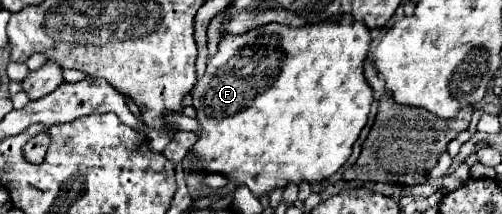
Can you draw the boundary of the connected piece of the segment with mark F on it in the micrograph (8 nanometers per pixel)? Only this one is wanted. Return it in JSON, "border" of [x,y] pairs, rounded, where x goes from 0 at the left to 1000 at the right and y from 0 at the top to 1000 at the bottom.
{"border":[[[687,75],[679,103],[671,112],[627,112],[627,121],[604,121],[604,131],[576,131],[576,121],[560,121],[560,112],[532,112],[520,131],[508,131],[492,159],[480,168],[448,168],[436,196],[436,234],[432,252],[412,290],[412,327],[404,346],[400,374],[392,374],[392,393],[384,402],[380,458],[384,458],[384,505],[392,514],[392,570],[400,579],[400,617],[392,664],[380,692],[380,729],[384,729],[384,766],[376,776],[380,804],[408,804],[408,813],[444,813],[448,832],[456,832],[468,869],[492,869],[508,925],[520,925],[528,907],[536,907],[548,879],[568,879],[572,860],[600,860],[600,850],[643,850],[655,822],[663,822],[699,729],[699,692],[707,673],[707,654],[715,645],[723,589],[731,579],[731,542],[739,514],[739,477],[743,477],[743,421],[735,411],[735,393],[727,383],[723,355],[723,280],[731,262],[731,224],[739,196],[739,159],[735,131],[727,131],[723,112],[707,112],[699,75]]]}

